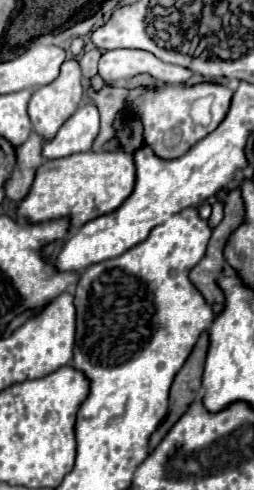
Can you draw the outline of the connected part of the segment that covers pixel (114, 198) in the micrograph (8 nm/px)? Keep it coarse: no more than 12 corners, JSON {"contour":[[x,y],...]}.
{"contour":[[132,154],[46,160],[18,214],[80,230],[122,206]]}

